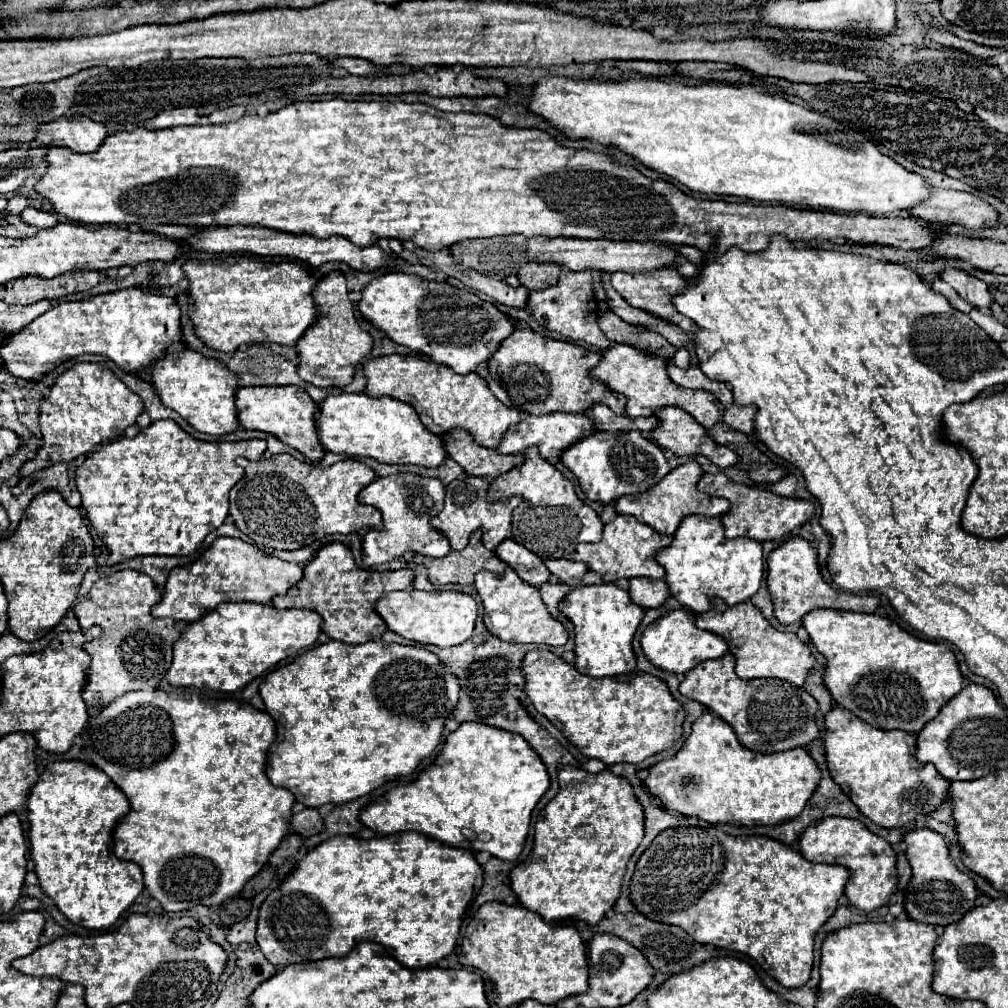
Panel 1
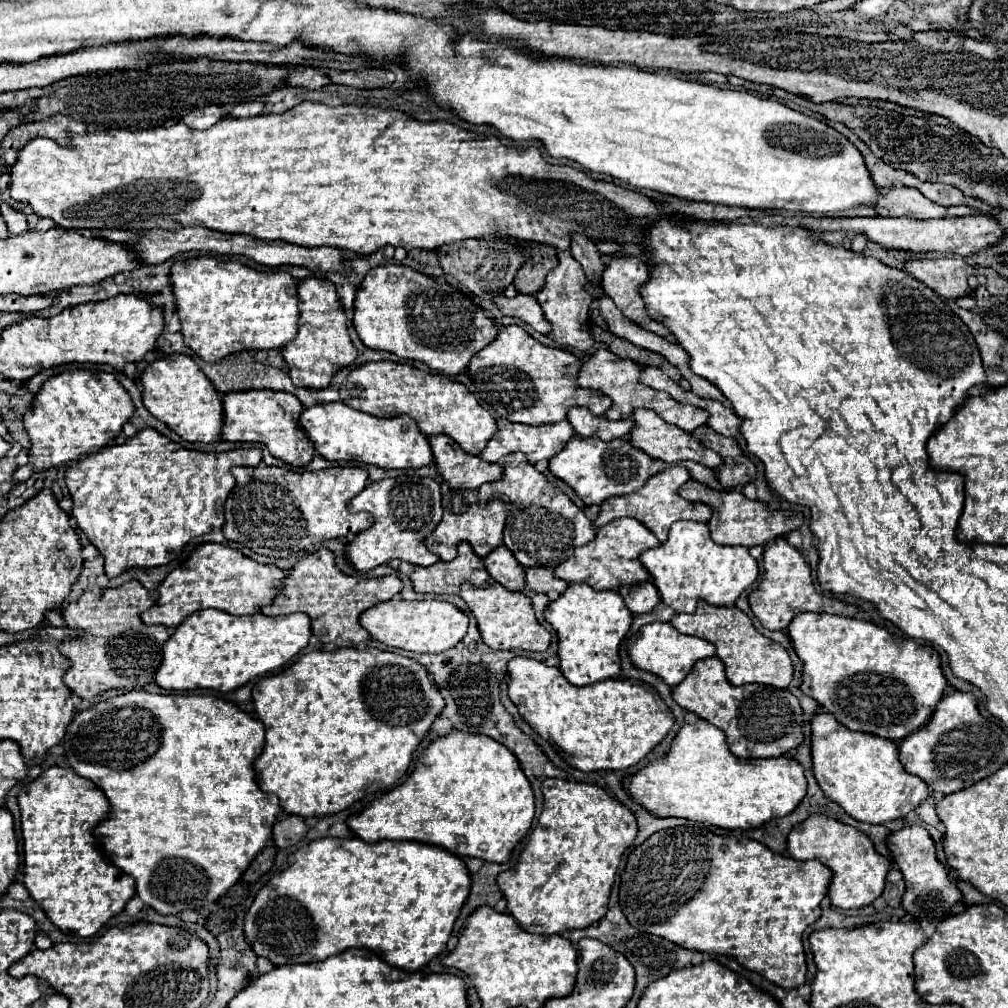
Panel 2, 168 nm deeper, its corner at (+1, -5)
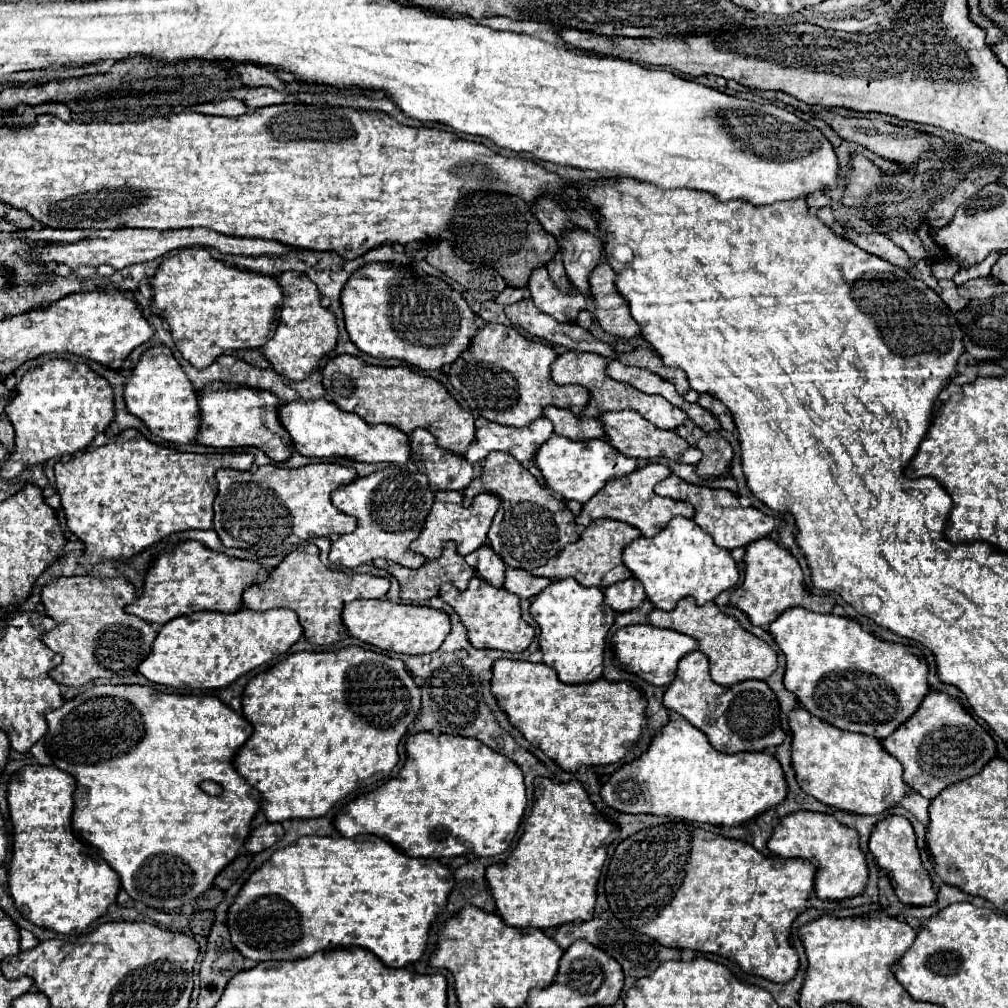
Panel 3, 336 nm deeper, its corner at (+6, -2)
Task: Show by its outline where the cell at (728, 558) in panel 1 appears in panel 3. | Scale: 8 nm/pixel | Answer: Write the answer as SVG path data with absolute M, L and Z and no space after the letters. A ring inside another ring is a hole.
M673 517L669 521L669 525L651 539L647 539L647 537L635 539L631 545L625 547L623 563L633 571L633 577L637 577L643 583L645 593L653 601L653 605L657 609L665 609L665 611L673 611L675 605L679 603L679 599L689 597L689 595L695 597L697 605L713 601L721 591L735 587L739 581L739 569L731 557L731 551L717 547L713 543L711 535L705 533L693 519L687 519L687 517Z

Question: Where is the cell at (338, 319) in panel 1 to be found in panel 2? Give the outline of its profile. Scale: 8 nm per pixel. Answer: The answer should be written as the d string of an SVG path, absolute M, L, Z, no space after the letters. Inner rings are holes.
M304 278L298 284L298 300L300 300L300 320L298 334L282 348L282 358L288 366L288 374L294 386L300 388L326 388L330 378L338 368L344 368L354 362L356 348L350 342L346 330L346 314L340 308L338 294L330 280L322 278Z

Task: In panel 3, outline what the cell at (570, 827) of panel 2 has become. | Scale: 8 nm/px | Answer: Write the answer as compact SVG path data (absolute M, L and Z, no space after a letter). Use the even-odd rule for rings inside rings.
M541 777L535 779L535 805L525 819L523 831L515 851L501 865L487 867L487 881L501 919L511 927L535 927L543 931L563 923L591 919L595 915L597 881L607 859L607 847L619 837L617 827L595 809L589 793L577 779L551 783L551 779Z

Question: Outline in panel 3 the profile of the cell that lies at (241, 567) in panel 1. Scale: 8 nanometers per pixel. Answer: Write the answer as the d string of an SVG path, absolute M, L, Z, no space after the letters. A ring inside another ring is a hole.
M185 541L173 551L163 551L147 571L143 595L125 607L127 613L145 619L147 623L165 625L169 619L195 611L235 613L243 609L243 591L263 583L269 573L253 561L235 559L213 551L199 541Z

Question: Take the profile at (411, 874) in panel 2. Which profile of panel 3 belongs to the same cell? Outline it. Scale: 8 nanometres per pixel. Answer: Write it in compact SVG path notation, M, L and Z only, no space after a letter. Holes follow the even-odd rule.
M357 835L357 837L301 837L297 843L277 849L269 861L265 861L243 885L243 889L239 891L239 895L235 897L235 903L229 907L227 913L227 925L229 925L229 933L231 933L231 943L235 945L237 951L241 951L247 959L253 961L293 961L293 959L303 959L309 957L317 951L325 951L325 949L333 949L333 947L363 947L371 953L375 953L387 967L407 967L411 963L415 963L427 945L427 937L429 937L429 929L435 923L437 915L447 907L449 901L449 893L453 889L453 873L449 871L449 867L445 867L439 859L421 859L421 857L409 857L405 855L399 847L391 845L389 841L375 837L375 835Z

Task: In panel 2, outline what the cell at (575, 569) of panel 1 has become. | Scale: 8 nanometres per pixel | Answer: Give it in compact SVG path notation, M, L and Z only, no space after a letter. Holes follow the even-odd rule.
M526 568L526 590L534 594L548 594L548 592L564 592L568 582L554 576L550 568Z

